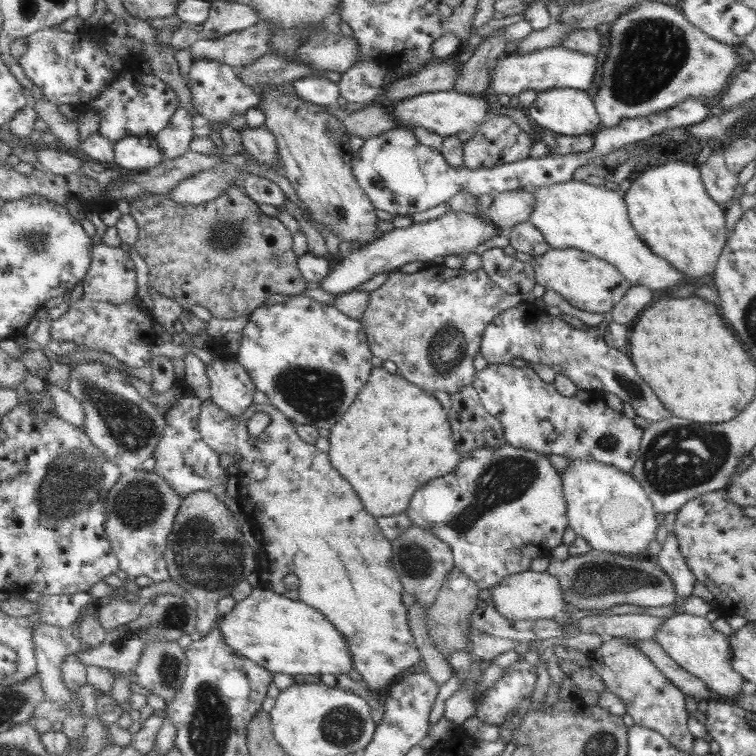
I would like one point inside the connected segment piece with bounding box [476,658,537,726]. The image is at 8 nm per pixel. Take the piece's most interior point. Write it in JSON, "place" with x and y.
{"place":[518,680]}

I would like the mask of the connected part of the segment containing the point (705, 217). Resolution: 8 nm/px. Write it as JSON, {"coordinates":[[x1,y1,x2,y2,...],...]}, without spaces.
{"coordinates":[[678,160,660,166,652,164,651,169,643,171,641,176,631,182,630,188,623,193,623,200,626,203,630,225,634,226,636,235,646,242,646,246,654,250,654,254,664,258,670,267,687,278,697,279,712,275,727,242,726,210,708,196,699,170]]}

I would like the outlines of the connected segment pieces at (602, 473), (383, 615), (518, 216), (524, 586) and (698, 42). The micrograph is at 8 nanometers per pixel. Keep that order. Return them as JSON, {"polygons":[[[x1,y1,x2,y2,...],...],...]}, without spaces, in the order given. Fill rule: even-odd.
{"polygons":[[[570,459,570,465,560,474,568,506,567,525,575,531,576,536,586,539,594,550,632,557,648,556,649,544,656,538,659,524,648,494,630,473,595,460]],[[211,399,205,400,202,402,198,427,204,442,208,442,219,454,229,454,236,460,233,470,240,479,239,498,242,510,252,524,260,544,260,586,307,602,326,614,349,639,357,671,362,674,374,695,392,687,396,683,396,676,402,676,418,666,424,660,424,655,417,645,417,638,410,624,411,611,404,604,405,583,394,566,394,540,384,534,378,518,366,510,354,486,332,466,330,454,306,442,293,419,271,402,254,403,244,414,234,416,222,410],[256,412,268,413,272,422,261,436,252,437,248,422],[292,572,301,580,297,590,287,590,284,584,284,578]],[[511,190,496,194,495,202,487,211,488,219,502,233,509,232,519,222,528,221,533,210,534,194,531,190]],[[532,569,507,577,500,586,490,589,502,615,516,620,553,619,557,613,568,610,565,593,560,579,548,571,536,572]],[[644,2,636,6,632,11,626,11,620,18,616,18,609,26,604,27,606,32,606,40,609,42,610,49,606,53,606,60,603,63,602,80,600,89,596,96,593,98,596,111,598,111,598,118,602,123,602,128,612,127,618,125,620,121,626,118,648,117,652,113,660,113,666,109,670,109,679,105,680,102,688,97,696,97,700,101,705,101,706,106,718,106,718,99,720,93,728,87,728,81,732,77,732,73,740,66,738,61,738,53,735,52,734,46,730,46,724,42,718,42,710,35,702,32,700,28,692,25,691,22,686,20,686,17,678,10,676,6,668,5,660,2]]]}

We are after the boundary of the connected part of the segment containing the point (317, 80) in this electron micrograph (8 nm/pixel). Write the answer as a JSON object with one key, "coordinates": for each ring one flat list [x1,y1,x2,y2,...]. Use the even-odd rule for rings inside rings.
{"coordinates":[[316,75,295,80,297,93,306,100,319,105,337,106,343,99,340,84,332,82,329,77]]}

